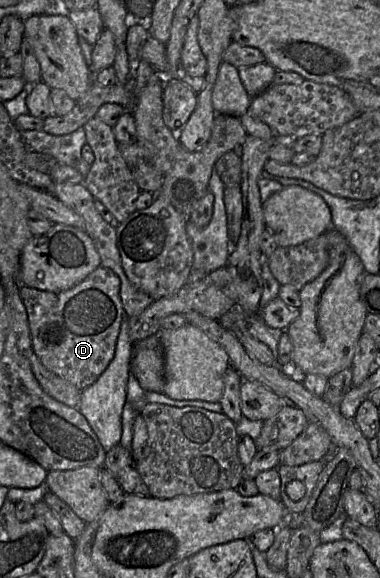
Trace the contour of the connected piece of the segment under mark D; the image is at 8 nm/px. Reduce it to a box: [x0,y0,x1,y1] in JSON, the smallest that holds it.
[20,266,125,391]

